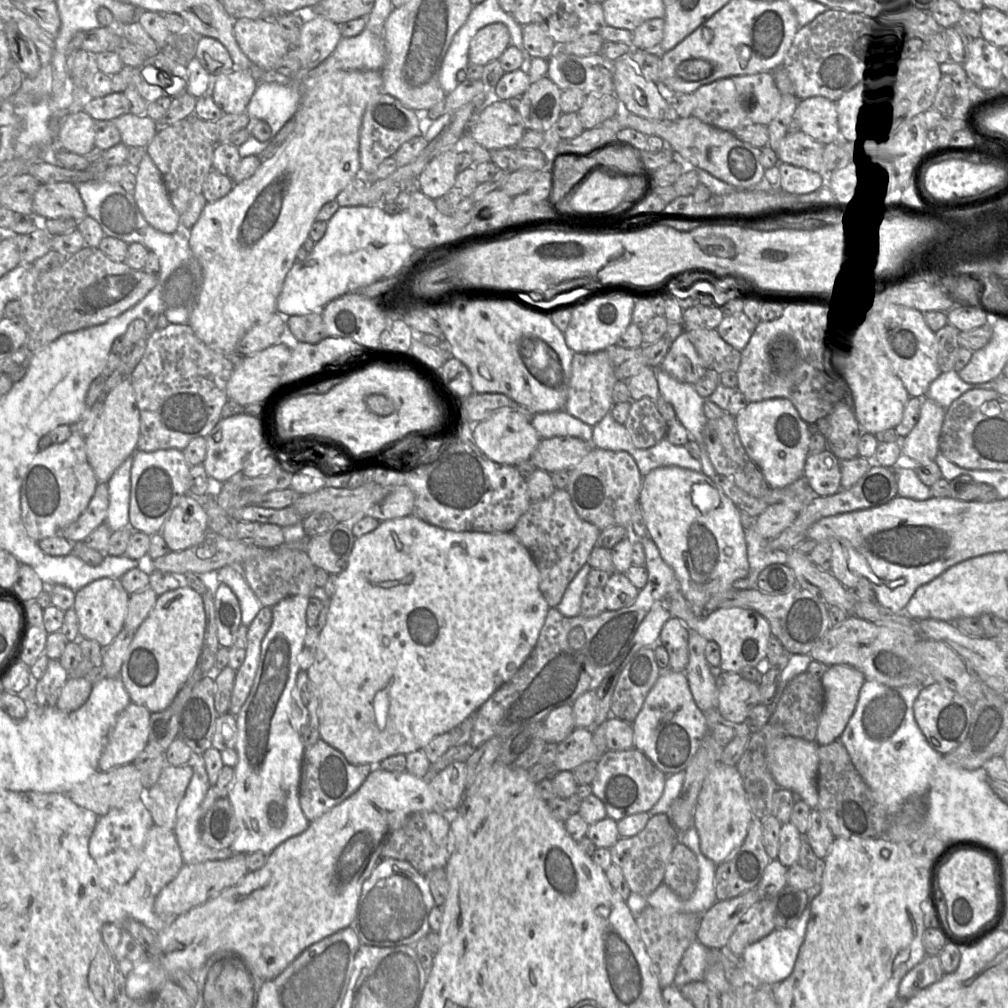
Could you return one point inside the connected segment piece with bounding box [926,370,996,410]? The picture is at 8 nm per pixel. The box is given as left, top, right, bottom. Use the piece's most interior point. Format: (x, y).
(948, 387)

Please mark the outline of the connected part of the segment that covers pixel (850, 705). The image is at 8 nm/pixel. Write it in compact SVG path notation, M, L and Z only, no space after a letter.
M829 666L821 678L825 703L816 734L818 745L839 740L855 710L860 689L865 681L863 673L852 666Z

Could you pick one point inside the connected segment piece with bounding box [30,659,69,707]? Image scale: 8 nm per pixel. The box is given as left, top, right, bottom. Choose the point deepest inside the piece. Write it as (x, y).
(48, 687)

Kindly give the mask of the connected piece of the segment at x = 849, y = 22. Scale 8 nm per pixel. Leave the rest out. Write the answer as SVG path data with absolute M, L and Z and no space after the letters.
M829 8L797 31L783 67L788 73L799 100L823 96L835 102L840 96L875 73L891 72L898 61L898 53L891 44L892 34L883 18Z

